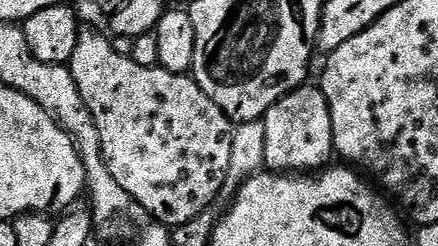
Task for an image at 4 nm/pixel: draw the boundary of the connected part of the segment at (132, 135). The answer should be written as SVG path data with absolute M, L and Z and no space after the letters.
M87 27L80 28L69 68L89 115L93 115L93 123L97 123L105 167L109 167L109 175L117 179L120 187L125 187L148 218L168 227L190 226L216 204L215 200L220 200L229 159L233 156L235 125L225 111L201 91L194 76L170 73L162 67L141 67L133 58L117 55L114 44L104 37Z

